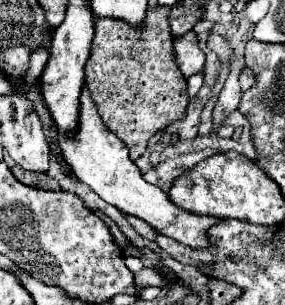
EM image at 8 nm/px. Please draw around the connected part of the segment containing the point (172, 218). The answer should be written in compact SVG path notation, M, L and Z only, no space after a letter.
M84 88L82 100L80 100L80 128L74 138L60 136L60 148L70 164L76 178L80 178L84 184L88 184L100 198L104 198L108 204L116 206L128 216L136 216L150 226L154 226L160 234L174 238L176 242L190 246L190 248L208 248L208 228L218 224L220 220L214 216L200 216L190 214L182 208L178 208L170 198L154 184L148 184L140 172L140 168L128 158L128 148L104 126L94 102L90 100L88 90Z

